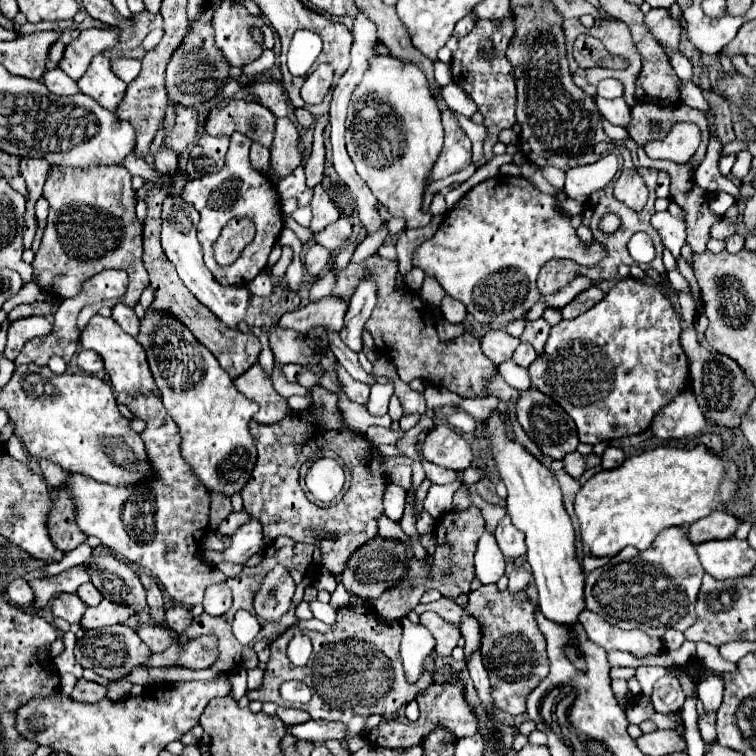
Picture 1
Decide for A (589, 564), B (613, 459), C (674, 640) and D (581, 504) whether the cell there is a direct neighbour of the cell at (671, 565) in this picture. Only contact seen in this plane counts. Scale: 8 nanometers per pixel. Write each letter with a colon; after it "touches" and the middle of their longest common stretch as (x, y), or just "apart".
A: touches (598, 567)
B: apart
C: touches (673, 629)
D: touches (651, 542)

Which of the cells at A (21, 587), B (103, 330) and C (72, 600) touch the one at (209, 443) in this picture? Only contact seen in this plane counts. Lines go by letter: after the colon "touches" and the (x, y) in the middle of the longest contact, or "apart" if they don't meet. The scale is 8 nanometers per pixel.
A: apart
B: touches (148, 365)
C: apart

